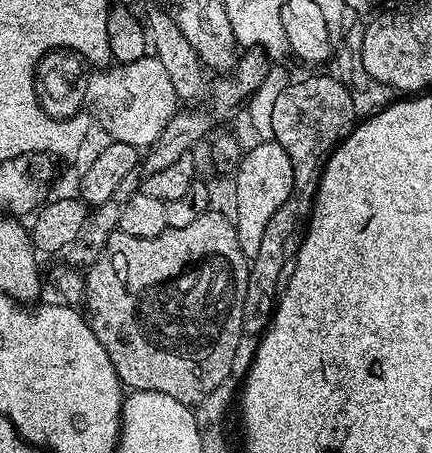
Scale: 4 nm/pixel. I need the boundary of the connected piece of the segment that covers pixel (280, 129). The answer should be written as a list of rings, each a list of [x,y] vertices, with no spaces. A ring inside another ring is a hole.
[[[329,75],[329,77],[307,77],[304,81],[292,80],[278,96],[273,108],[273,137],[274,141],[285,149],[285,153],[292,161],[295,174],[293,192],[297,195],[297,201],[291,201],[289,205],[283,203],[267,223],[261,251],[251,261],[249,267],[248,292],[271,291],[275,287],[278,288],[287,265],[283,261],[283,247],[289,235],[293,235],[295,223],[299,223],[297,217],[301,217],[299,211],[303,205],[303,197],[305,197],[305,211],[311,211],[315,193],[319,188],[319,177],[327,166],[327,160],[357,124],[357,116],[355,117],[357,103],[355,107],[350,92],[352,93],[352,90],[337,76]]]

